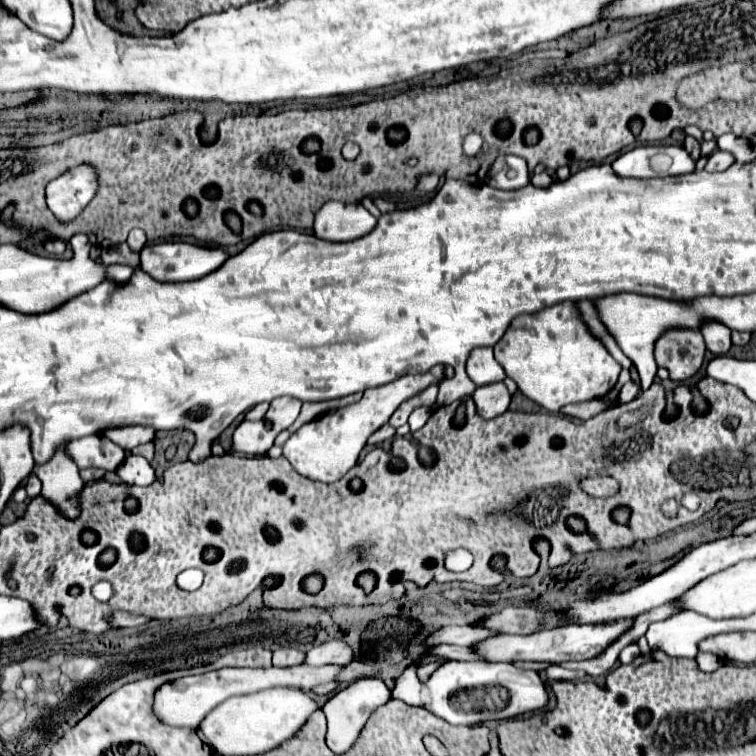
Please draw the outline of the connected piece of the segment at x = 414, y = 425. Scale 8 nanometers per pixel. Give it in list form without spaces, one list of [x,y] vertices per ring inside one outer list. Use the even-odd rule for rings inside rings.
[[[419,407],[419,409],[415,409],[415,411],[411,413],[411,417],[408,418],[408,425],[411,427],[411,431],[421,429],[421,427],[427,423],[427,419],[429,419],[430,415],[431,411],[427,407]]]

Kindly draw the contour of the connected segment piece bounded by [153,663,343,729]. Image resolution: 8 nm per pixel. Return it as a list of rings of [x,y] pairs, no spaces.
[[[307,663],[291,665],[291,667],[227,667],[219,671],[209,671],[203,675],[193,675],[193,677],[181,677],[173,679],[169,683],[163,683],[153,697],[153,713],[157,715],[159,721],[173,725],[173,727],[191,727],[197,729],[199,723],[205,719],[205,715],[215,709],[221,701],[233,697],[233,695],[245,695],[245,693],[255,693],[259,689],[267,687],[297,687],[303,691],[311,691],[313,687],[321,683],[335,681],[341,673],[343,665],[321,665],[321,667],[311,667]]]

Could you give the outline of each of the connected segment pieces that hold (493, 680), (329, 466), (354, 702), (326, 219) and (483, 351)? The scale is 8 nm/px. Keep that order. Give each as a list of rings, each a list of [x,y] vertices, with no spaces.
[[[445,661],[427,681],[419,681],[415,665],[407,667],[397,679],[393,697],[407,705],[419,705],[451,725],[477,725],[491,719],[513,719],[523,713],[543,709],[549,703],[549,691],[537,671],[519,669],[511,663],[485,661]]]
[[[435,365],[431,373],[423,375],[411,375],[411,377],[399,377],[383,387],[365,389],[363,397],[357,403],[351,403],[347,407],[341,407],[333,413],[323,413],[317,419],[305,423],[301,429],[297,429],[283,445],[285,459],[293,465],[293,469],[313,481],[321,483],[333,483],[339,481],[359,459],[361,449],[365,447],[371,433],[375,433],[381,425],[389,421],[389,417],[395,413],[395,409],[407,401],[409,397],[421,393],[429,385],[437,385],[443,375],[443,365]]]
[[[371,677],[357,679],[349,687],[341,689],[339,693],[335,693],[323,705],[323,713],[327,715],[327,723],[329,723],[329,729],[327,729],[327,745],[329,745],[329,749],[333,753],[337,753],[337,755],[347,753],[353,747],[353,743],[357,741],[357,737],[363,731],[363,727],[365,727],[367,719],[371,717],[371,713],[379,705],[385,704],[391,697],[391,691],[385,683],[381,679],[371,679]]]
[[[327,201],[315,215],[315,235],[325,241],[351,241],[371,233],[377,219],[361,205],[345,205],[339,201]]]
[[[481,347],[481,349],[471,351],[471,355],[467,359],[467,375],[469,375],[469,379],[473,379],[473,383],[477,387],[491,383],[491,381],[505,379],[505,371],[495,361],[491,347]]]

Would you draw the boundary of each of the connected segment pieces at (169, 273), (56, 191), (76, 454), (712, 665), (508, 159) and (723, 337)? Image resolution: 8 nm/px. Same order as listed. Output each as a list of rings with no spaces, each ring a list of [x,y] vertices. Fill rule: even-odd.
[[[149,243],[141,251],[141,269],[157,281],[193,281],[219,269],[229,255],[221,249],[189,245],[189,243]]]
[[[79,165],[47,185],[47,207],[61,223],[73,221],[97,191],[97,173],[91,165]]]
[[[89,435],[79,441],[71,441],[65,445],[65,453],[79,469],[101,467],[105,471],[115,471],[125,459],[125,451],[105,435]]]
[[[699,653],[697,655],[697,663],[699,663],[699,669],[701,671],[715,671],[719,665],[721,665],[721,661],[719,661],[719,657],[715,657],[713,653]]]
[[[503,155],[497,157],[495,163],[489,167],[487,183],[495,189],[521,189],[529,183],[529,171],[525,159],[517,155]]]
[[[710,321],[701,323],[699,327],[703,339],[705,339],[705,345],[711,353],[715,355],[725,355],[731,347],[731,335],[729,335],[729,329],[725,325],[717,321]]]

